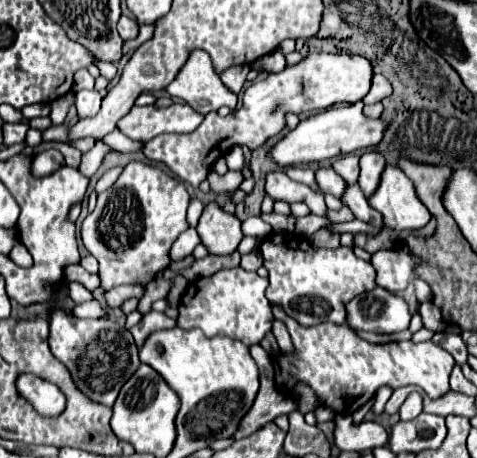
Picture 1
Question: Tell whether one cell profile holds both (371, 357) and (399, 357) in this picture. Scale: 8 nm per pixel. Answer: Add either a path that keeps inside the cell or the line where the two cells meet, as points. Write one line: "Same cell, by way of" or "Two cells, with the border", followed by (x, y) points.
Same cell, by way of (391, 347)

